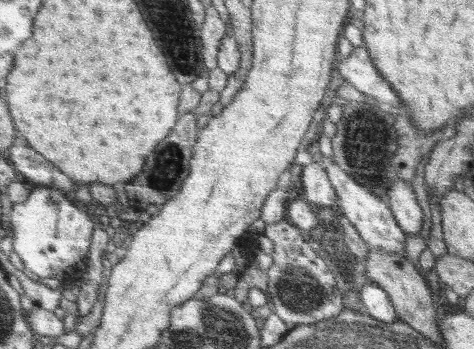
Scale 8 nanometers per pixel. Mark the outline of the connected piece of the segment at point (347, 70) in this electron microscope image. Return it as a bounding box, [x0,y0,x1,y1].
[337,45,401,109]

